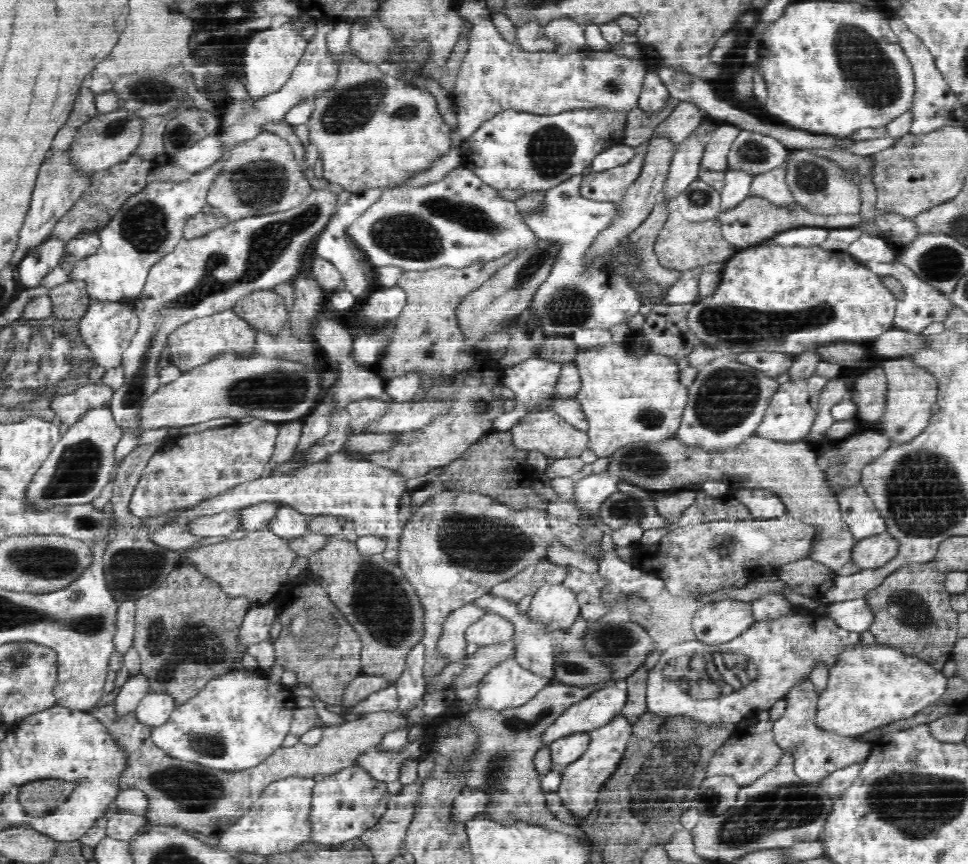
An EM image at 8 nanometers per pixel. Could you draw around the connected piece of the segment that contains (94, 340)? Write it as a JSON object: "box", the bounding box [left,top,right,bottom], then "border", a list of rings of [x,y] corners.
{"box":[78,300,138,369],"border":[[[98,300],[98,302],[88,305],[86,312],[78,319],[80,338],[92,351],[94,362],[105,369],[121,364],[122,353],[128,348],[137,326],[138,317],[136,317],[134,306],[111,300]]]}

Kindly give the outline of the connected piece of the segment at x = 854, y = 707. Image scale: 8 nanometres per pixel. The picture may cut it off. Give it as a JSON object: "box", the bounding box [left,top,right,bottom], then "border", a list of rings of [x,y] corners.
{"box":[812,644,950,736],"border":[[[878,644],[862,645],[842,655],[841,661],[836,670],[829,672],[828,688],[819,696],[817,715],[812,722],[814,730],[835,732],[840,736],[863,735],[866,731],[914,716],[934,700],[938,700],[949,686],[950,676],[915,656],[903,653],[899,648]]]}

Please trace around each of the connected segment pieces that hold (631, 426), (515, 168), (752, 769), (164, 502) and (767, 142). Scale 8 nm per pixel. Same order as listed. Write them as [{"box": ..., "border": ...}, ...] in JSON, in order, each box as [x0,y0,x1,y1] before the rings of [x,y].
[{"box":[575,342,687,457],"border":[[[628,342],[602,344],[578,349],[575,363],[580,374],[580,402],[587,425],[589,449],[598,457],[608,457],[626,444],[647,440],[664,440],[676,435],[681,424],[683,408],[687,404],[687,388],[678,381],[678,364],[670,358],[652,352],[641,352],[628,347]]]},{"box":[460,105,630,192],"border":[[[595,105],[592,108],[568,108],[564,112],[548,116],[505,110],[487,120],[472,133],[472,136],[462,142],[460,147],[463,150],[463,166],[474,171],[485,184],[496,190],[510,188],[523,192],[545,192],[563,180],[581,175],[584,168],[591,165],[598,152],[620,144],[628,136],[629,112],[630,109],[628,108],[606,108],[605,105]]]},{"box":[706,721,783,786],"border":[[[759,721],[754,726],[739,728],[712,754],[706,769],[707,776],[728,775],[739,785],[745,786],[770,772],[779,763],[783,754],[780,745],[774,742],[771,730],[770,722]]]},{"box":[129,419,277,517],"border":[[[255,419],[246,424],[235,422],[203,432],[170,436],[167,442],[151,457],[143,470],[129,502],[129,511],[136,517],[152,516],[154,512],[162,512],[162,510],[175,508],[178,505],[198,504],[198,502],[218,496],[236,485],[260,478],[267,470],[274,455],[277,435],[276,423]]]},{"box":[727,128,789,176],"border":[[[742,128],[731,141],[727,168],[752,176],[764,174],[784,164],[789,150],[789,147],[773,136]]]}]

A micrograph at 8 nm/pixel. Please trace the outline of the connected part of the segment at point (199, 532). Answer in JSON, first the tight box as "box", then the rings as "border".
{"box":[184,511,239,538],"border":[[[235,511],[212,512],[194,516],[192,521],[184,523],[186,531],[194,537],[220,538],[239,529],[239,518]]]}

